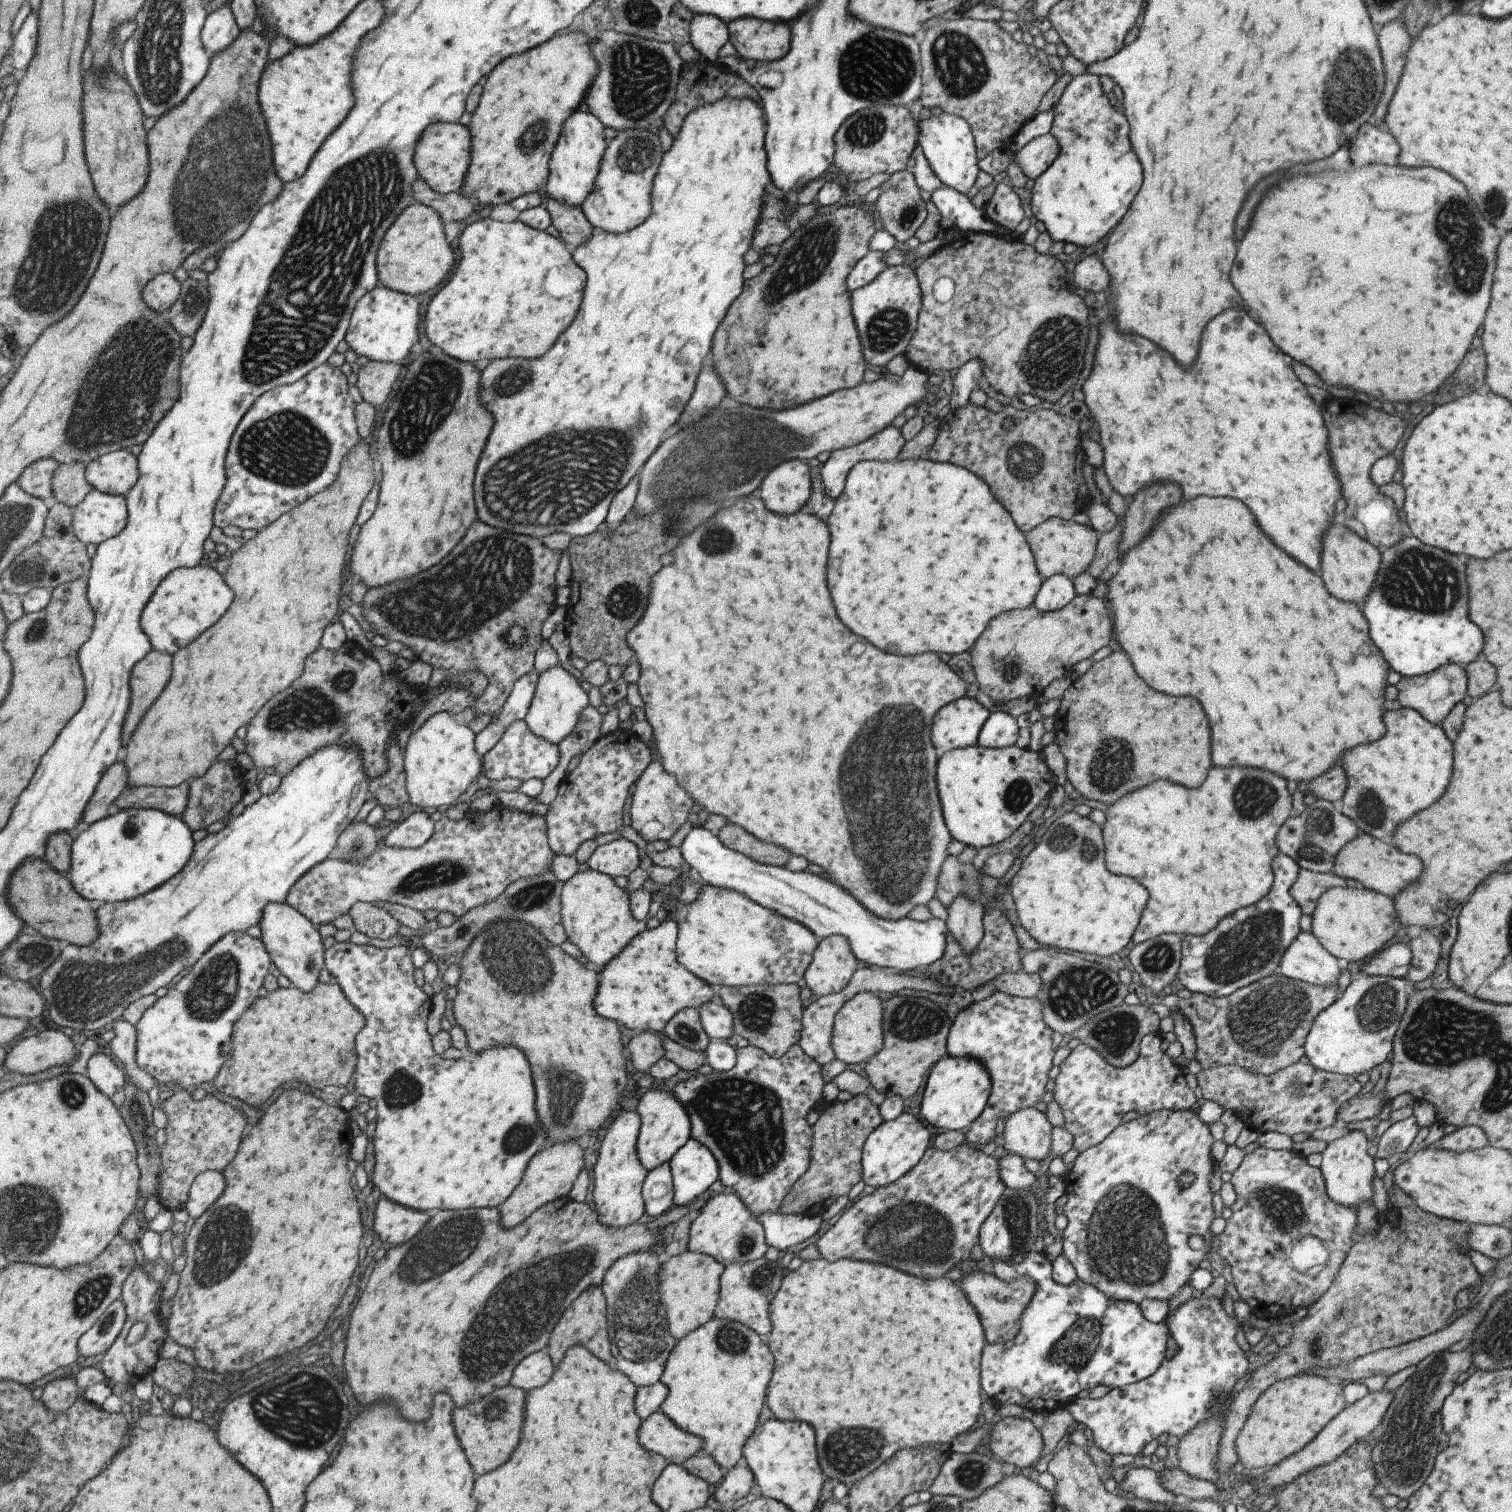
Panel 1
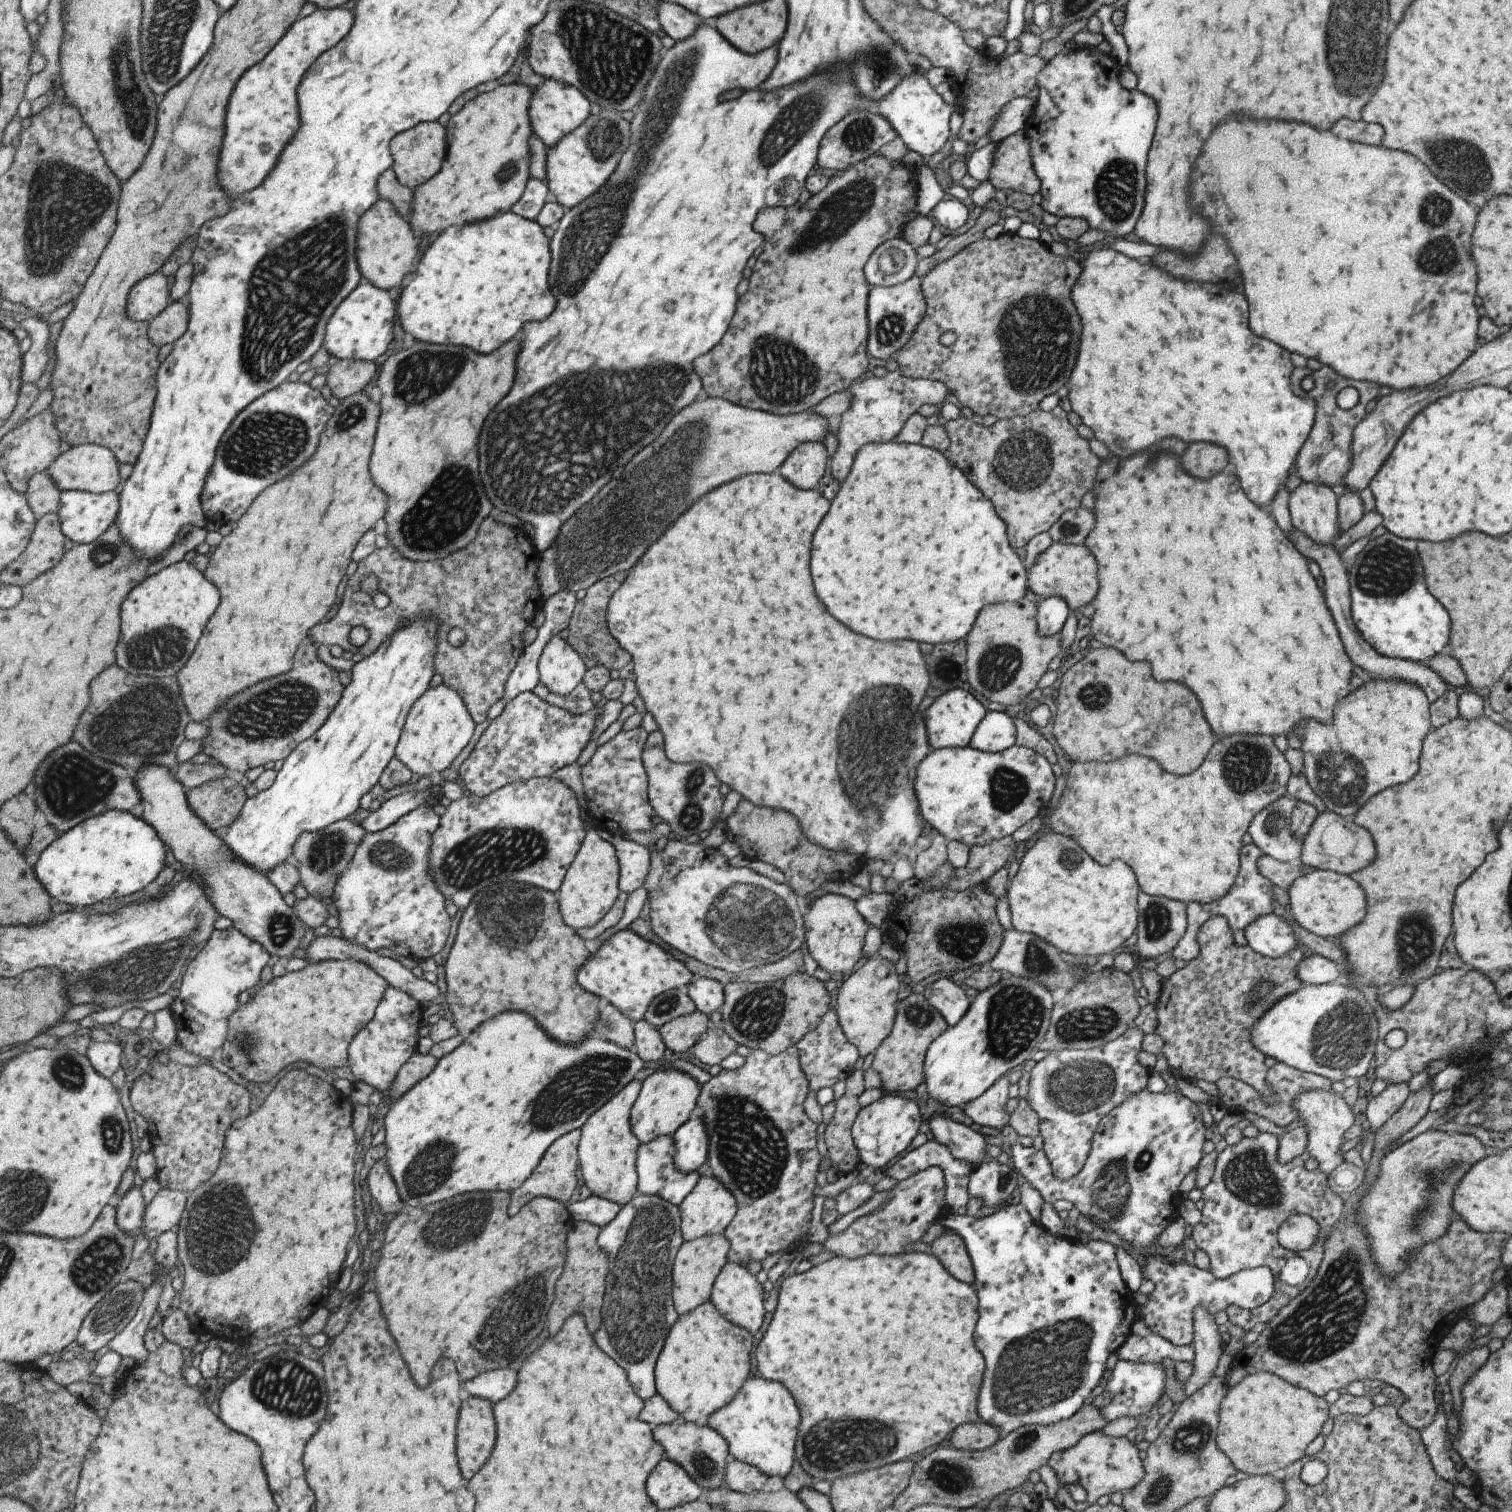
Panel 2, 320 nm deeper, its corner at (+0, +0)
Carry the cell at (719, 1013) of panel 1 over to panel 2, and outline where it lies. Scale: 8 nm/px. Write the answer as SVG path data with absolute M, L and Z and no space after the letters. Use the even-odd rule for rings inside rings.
M695 977L687 983L685 988L687 996L694 1002L695 1008L709 1016L713 1011L719 1011L722 1003L722 984L712 978Z

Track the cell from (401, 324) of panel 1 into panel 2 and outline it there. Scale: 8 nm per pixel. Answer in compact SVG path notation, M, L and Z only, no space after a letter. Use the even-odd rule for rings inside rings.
M363 277L357 288L341 302L336 313L331 317L323 347L331 356L337 359L375 362L389 350L393 338L399 335L395 320L398 320L397 296L389 296L387 290L380 289L378 286L371 284L370 280Z

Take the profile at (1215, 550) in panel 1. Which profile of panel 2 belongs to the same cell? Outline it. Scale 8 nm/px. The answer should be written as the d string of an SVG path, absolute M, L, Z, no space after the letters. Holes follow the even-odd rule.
M1145 450L1135 452L1127 458L1117 458L1113 454L1107 460L1101 460L1092 484L1093 496L1097 496L1097 504L1093 508L1095 524L1084 536L1083 546L1095 556L1097 562L1098 589L1093 600L1094 611L1090 616L1092 638L1105 646L1113 646L1127 660L1147 660L1151 664L1153 678L1159 682L1179 680L1185 684L1199 700L1203 708L1203 716L1211 730L1217 736L1223 734L1287 734L1299 720L1315 718L1321 722L1331 720L1331 710L1335 700L1343 698L1349 692L1349 674L1351 662L1345 656L1343 644L1337 636L1329 610L1325 608L1323 594L1317 588L1317 582L1307 571L1304 556L1289 542L1284 532L1273 522L1267 510L1255 506L1245 498L1239 488L1239 482L1233 474L1215 474L1207 480L1199 480L1189 476L1181 466L1177 456L1159 454L1147 456Z

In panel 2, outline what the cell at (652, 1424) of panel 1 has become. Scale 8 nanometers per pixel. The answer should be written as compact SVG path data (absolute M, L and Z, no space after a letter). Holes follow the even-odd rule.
M679 1417L671 1424L653 1428L653 1438L662 1446L663 1456L676 1462L701 1489L712 1491L723 1482L724 1468L730 1457L726 1440L715 1432L715 1429L707 1424L699 1426L692 1422L685 1422Z

